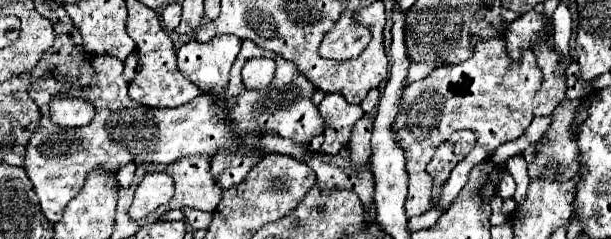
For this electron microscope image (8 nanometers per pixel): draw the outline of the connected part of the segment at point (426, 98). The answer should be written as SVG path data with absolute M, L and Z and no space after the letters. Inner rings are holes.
M490 38L490 40L482 40L482 44L478 44L478 48L474 50L474 56L462 64L456 66L438 66L434 68L426 78L408 84L402 90L402 102L400 102L400 112L392 124L392 130L398 136L398 142L406 154L406 172L408 172L408 198L406 198L406 216L420 216L432 208L440 208L442 212L446 212L450 208L450 204L456 200L456 196L460 194L460 190L464 188L470 170L480 164L482 160L490 158L494 154L494 150L510 140L520 138L526 128L530 126L534 114L532 114L532 98L534 94L540 90L542 86L542 70L536 64L536 56L534 52L524 52L520 62L512 62L510 56L506 54L506 44L504 38ZM458 130L470 130L476 134L478 142L476 148L462 160L460 166L456 166L456 174L452 174L446 184L442 186L440 196L434 200L432 196L432 186L434 180L432 176L426 172L426 164L430 162L432 154L436 152L436 148L446 142L450 138L452 132Z

